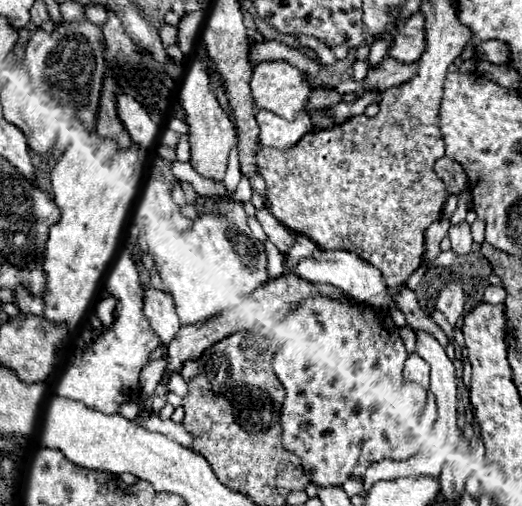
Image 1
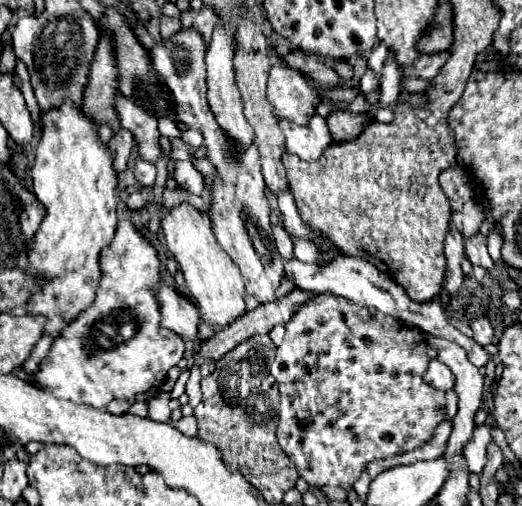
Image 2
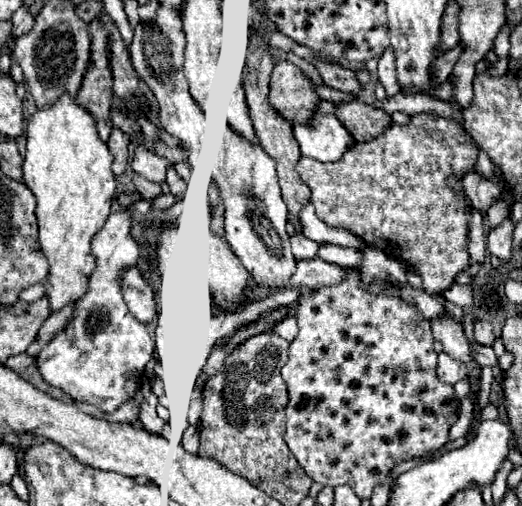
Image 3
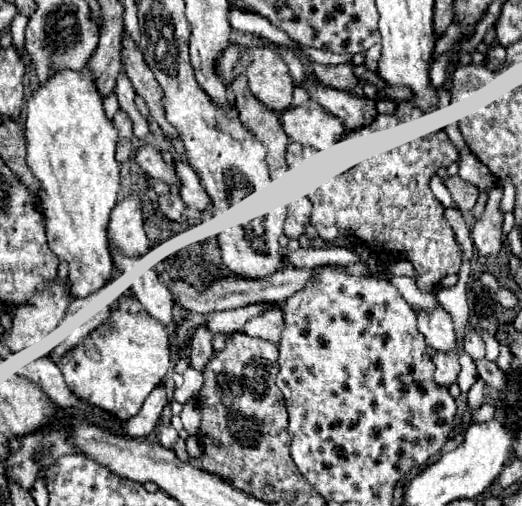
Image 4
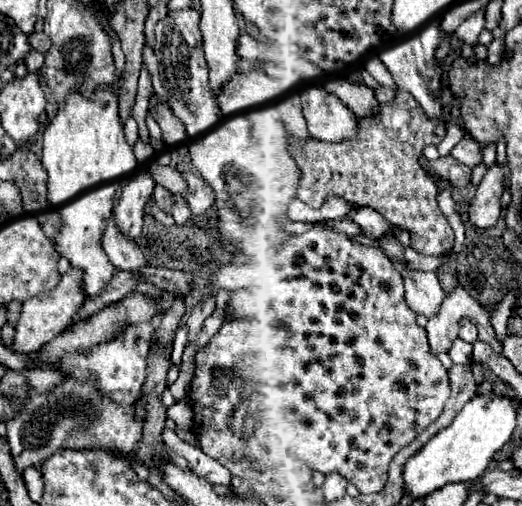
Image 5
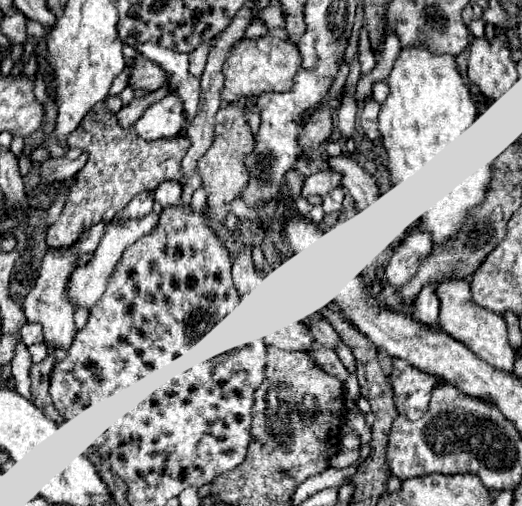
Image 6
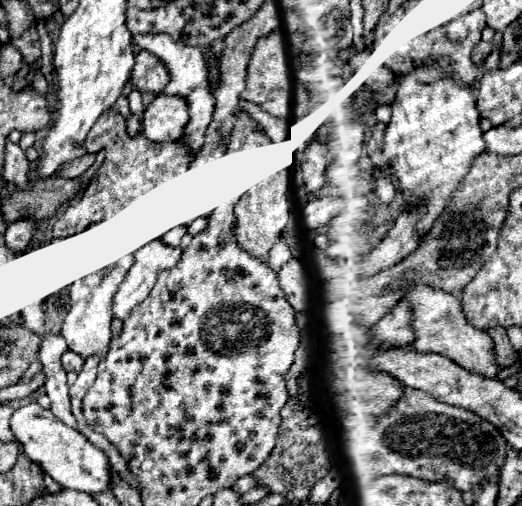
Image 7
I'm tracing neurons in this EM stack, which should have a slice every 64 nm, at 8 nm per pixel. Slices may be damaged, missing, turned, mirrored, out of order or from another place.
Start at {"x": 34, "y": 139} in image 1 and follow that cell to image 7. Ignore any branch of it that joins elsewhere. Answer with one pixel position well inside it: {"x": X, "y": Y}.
{"x": 502, "y": 97}

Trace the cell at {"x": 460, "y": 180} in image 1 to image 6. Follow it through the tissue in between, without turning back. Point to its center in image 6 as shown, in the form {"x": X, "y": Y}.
{"x": 61, "y": 170}

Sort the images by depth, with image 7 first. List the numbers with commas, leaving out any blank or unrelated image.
7, 6, 5, 4, 3, 2, 1

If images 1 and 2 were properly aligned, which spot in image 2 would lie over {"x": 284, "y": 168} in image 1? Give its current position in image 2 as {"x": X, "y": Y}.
{"x": 306, "y": 176}

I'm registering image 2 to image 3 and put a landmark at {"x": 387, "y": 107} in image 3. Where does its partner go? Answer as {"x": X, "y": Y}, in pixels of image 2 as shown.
{"x": 373, "y": 104}

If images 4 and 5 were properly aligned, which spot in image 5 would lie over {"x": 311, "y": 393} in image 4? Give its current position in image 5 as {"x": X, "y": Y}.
{"x": 295, "y": 361}

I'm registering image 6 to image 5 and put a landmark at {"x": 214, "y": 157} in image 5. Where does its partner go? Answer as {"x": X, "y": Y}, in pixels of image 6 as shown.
{"x": 285, "y": 146}

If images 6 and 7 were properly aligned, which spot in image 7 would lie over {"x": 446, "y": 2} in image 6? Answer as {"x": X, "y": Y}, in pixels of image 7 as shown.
{"x": 455, "y": 39}

